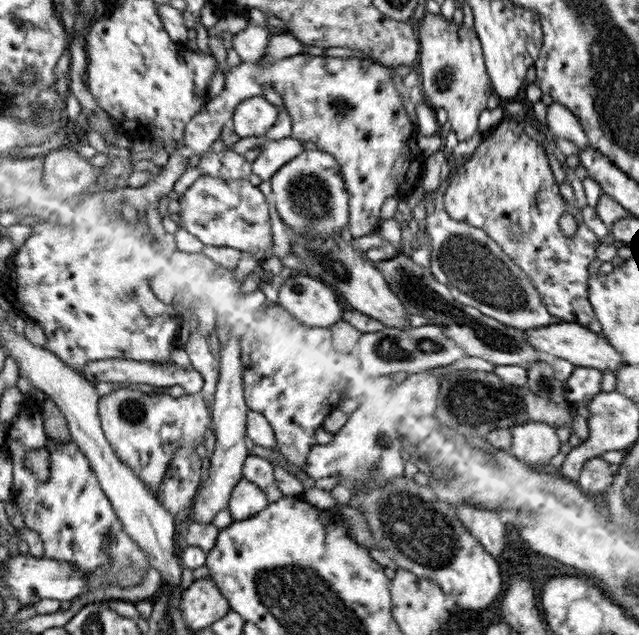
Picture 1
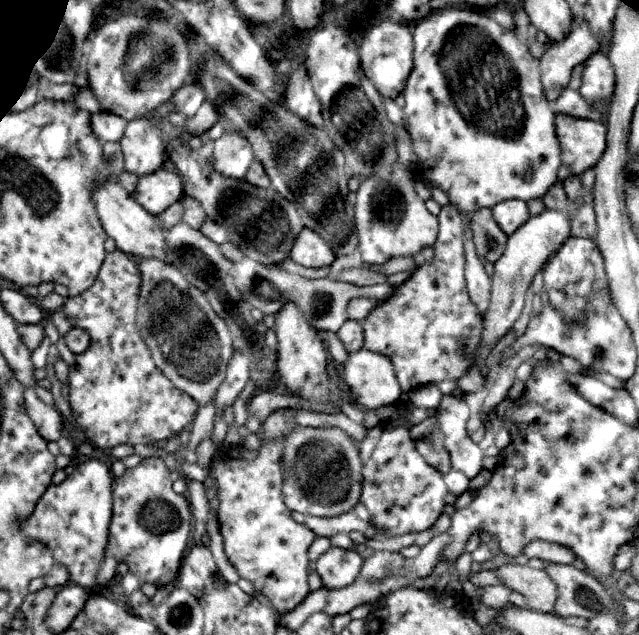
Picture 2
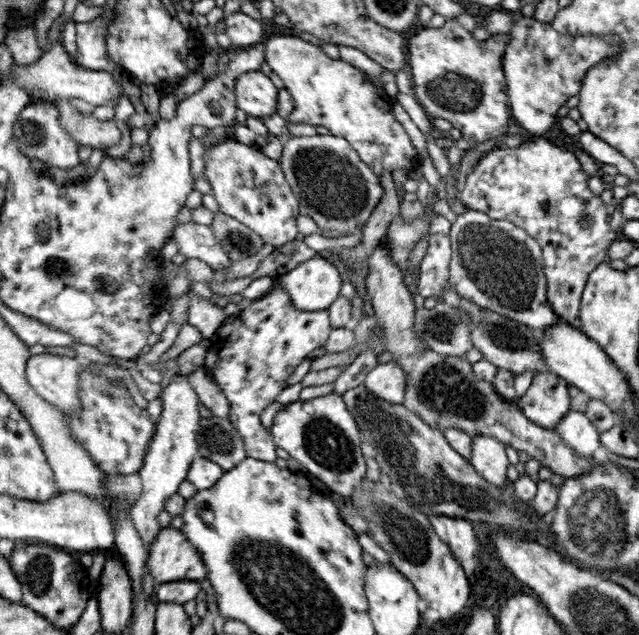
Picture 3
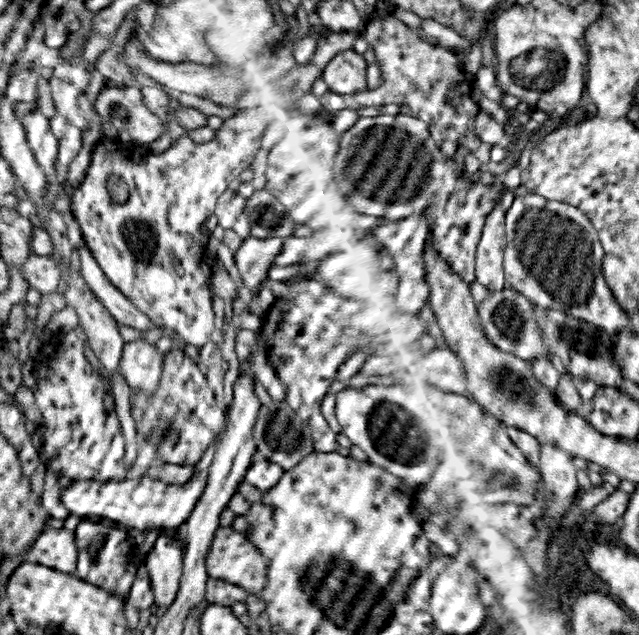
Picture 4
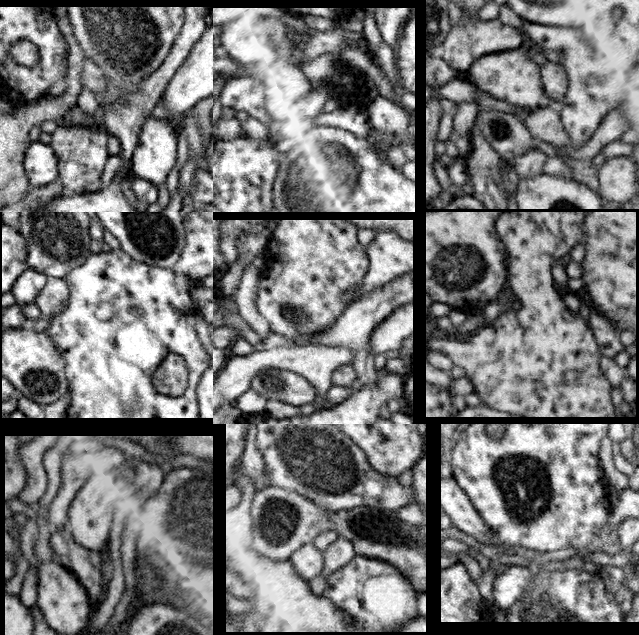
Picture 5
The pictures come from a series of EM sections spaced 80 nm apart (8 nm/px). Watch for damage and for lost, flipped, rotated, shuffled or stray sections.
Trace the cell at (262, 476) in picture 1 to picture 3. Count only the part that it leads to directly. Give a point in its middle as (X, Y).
(219, 443)

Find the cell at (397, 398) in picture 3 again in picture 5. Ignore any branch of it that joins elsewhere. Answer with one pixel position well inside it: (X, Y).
(617, 178)

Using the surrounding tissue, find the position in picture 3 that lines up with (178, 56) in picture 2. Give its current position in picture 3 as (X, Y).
(572, 528)

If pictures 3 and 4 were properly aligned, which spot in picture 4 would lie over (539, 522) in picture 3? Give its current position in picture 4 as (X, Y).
(613, 521)

